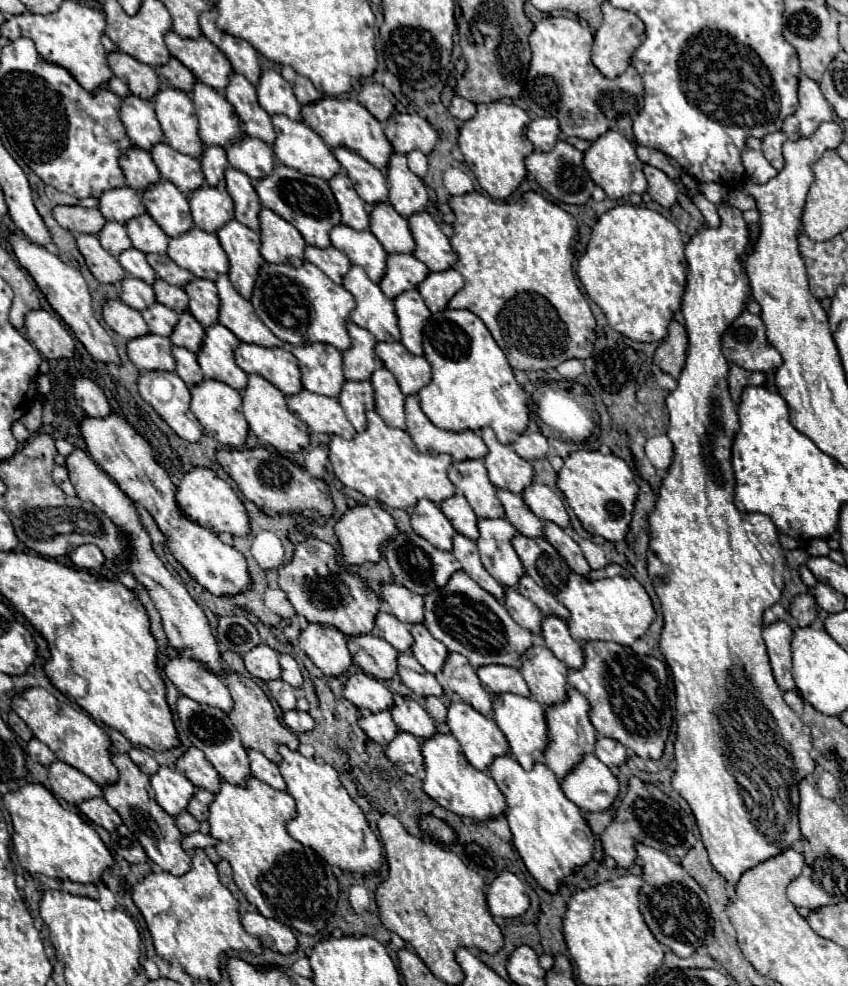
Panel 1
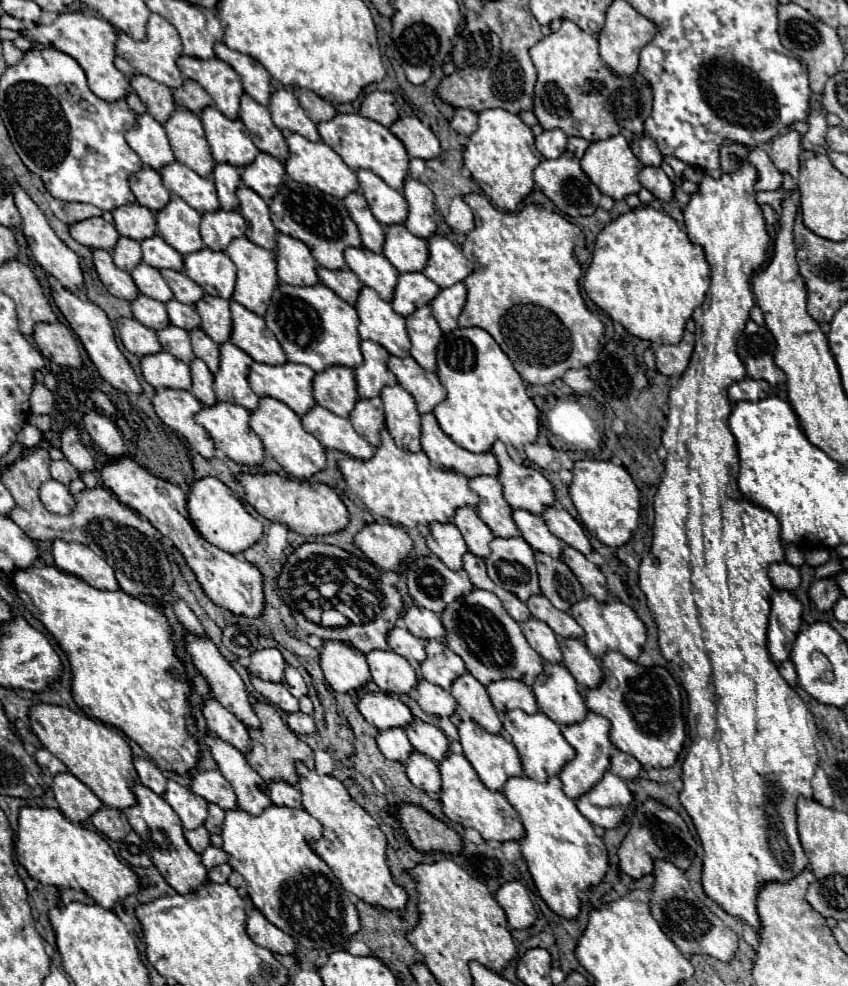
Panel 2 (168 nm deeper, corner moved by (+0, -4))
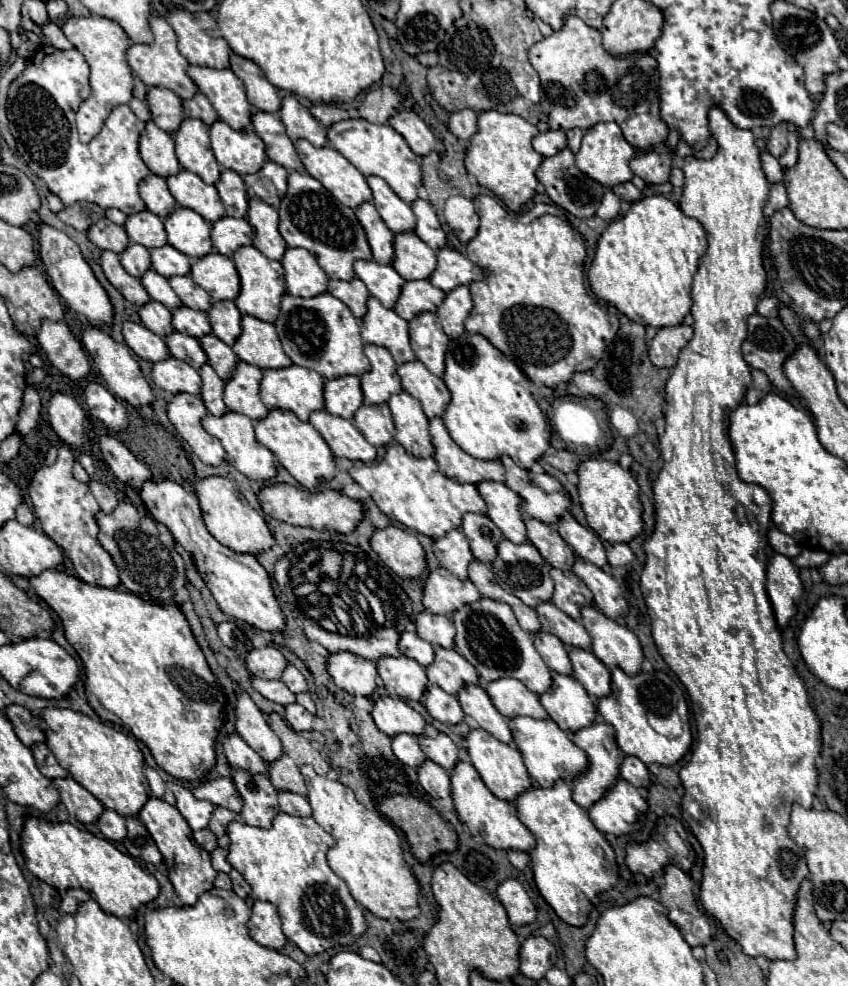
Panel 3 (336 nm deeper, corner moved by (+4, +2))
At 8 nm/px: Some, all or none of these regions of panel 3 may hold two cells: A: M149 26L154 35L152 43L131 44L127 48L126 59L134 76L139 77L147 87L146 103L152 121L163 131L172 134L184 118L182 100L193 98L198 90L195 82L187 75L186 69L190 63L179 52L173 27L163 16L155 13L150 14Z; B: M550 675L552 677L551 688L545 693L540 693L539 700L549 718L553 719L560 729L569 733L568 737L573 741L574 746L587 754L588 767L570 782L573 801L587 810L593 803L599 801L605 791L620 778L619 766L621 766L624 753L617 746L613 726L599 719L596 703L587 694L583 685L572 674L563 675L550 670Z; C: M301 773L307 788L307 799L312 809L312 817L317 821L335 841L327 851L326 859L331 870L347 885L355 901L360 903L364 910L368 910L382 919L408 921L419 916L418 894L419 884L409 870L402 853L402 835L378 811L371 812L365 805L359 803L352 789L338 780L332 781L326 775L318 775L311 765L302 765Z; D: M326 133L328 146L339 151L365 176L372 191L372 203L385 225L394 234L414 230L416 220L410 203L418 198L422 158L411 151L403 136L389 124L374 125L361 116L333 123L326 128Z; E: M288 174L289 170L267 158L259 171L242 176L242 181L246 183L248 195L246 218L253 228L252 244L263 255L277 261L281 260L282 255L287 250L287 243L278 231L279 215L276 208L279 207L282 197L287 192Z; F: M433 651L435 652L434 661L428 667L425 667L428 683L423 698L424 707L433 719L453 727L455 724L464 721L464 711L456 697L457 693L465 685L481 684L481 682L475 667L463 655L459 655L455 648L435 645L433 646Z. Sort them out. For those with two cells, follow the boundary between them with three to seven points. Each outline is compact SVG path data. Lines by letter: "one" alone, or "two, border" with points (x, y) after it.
A: two, border (147, 88), (149, 86), (164, 86), (169, 88), (181, 100)
B: two, border (598, 719), (587, 726), (569, 733)
C: one
D: two, border (366, 178), (370, 174), (380, 176), (401, 199), (409, 204)
E: two, border (248, 198), (260, 198), (275, 208)
F: two, border (428, 682), (430, 681), (442, 690), (455, 695)

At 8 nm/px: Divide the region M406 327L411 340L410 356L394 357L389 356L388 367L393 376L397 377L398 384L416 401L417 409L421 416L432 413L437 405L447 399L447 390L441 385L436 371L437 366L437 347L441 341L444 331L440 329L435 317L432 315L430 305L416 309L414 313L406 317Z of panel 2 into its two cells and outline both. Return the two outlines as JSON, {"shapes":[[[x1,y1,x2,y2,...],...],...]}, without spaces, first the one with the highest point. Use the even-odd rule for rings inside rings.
{"shapes":[[[430,305,416,309,406,317,406,327,411,340,410,356,425,371,436,373,437,347,444,331,440,329,432,315]],[[390,355,388,367,401,388,406,389,416,401,421,416,432,413,437,405,447,399,447,390,441,385,438,375,425,371,413,357]]]}

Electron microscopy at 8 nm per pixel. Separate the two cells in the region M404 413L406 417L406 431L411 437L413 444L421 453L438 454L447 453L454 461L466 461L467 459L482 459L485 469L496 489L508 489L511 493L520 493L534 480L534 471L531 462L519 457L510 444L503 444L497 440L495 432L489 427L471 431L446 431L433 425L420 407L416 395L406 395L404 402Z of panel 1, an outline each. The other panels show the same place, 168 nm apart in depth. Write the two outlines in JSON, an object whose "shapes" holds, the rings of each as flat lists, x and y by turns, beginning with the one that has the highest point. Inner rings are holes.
{"shapes":[[[406,395,404,413,406,431,421,453,447,453,454,461,483,460,487,455,487,446,475,431,446,431,433,425,423,413,416,395]],[[482,427,476,432,487,446,487,455,483,457,485,469,496,489,508,489,511,493,520,493,534,480,531,462,519,457,510,444,497,440,495,432]]]}

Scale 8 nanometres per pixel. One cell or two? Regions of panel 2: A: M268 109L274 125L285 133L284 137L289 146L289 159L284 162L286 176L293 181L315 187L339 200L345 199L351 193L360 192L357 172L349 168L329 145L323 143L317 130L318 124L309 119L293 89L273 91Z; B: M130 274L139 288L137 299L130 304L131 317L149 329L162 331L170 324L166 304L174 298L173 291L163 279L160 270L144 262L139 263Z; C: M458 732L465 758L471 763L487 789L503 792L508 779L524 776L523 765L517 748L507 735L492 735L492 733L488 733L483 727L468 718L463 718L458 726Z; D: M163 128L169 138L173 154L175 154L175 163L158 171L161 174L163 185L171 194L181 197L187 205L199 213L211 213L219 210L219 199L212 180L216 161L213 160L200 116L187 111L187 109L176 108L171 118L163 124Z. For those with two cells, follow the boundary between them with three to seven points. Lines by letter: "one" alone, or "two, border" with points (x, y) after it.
A: two, border (285, 133), (287, 131), (297, 132), (309, 140), (320, 140)
B: two, border (139, 294), (142, 293), (166, 303)
C: one
D: two, border (175, 160), (186, 164), (201, 176), (211, 178)

